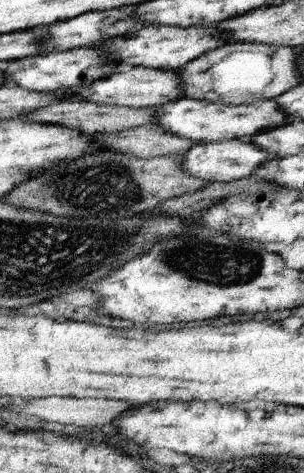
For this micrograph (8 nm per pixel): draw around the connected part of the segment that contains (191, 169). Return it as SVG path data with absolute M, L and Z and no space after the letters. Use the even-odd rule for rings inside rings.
M247 139L198 143L193 145L182 156L182 168L187 174L202 178L207 183L215 181L227 182L251 177L254 172L267 161L279 156L272 156L269 151Z

